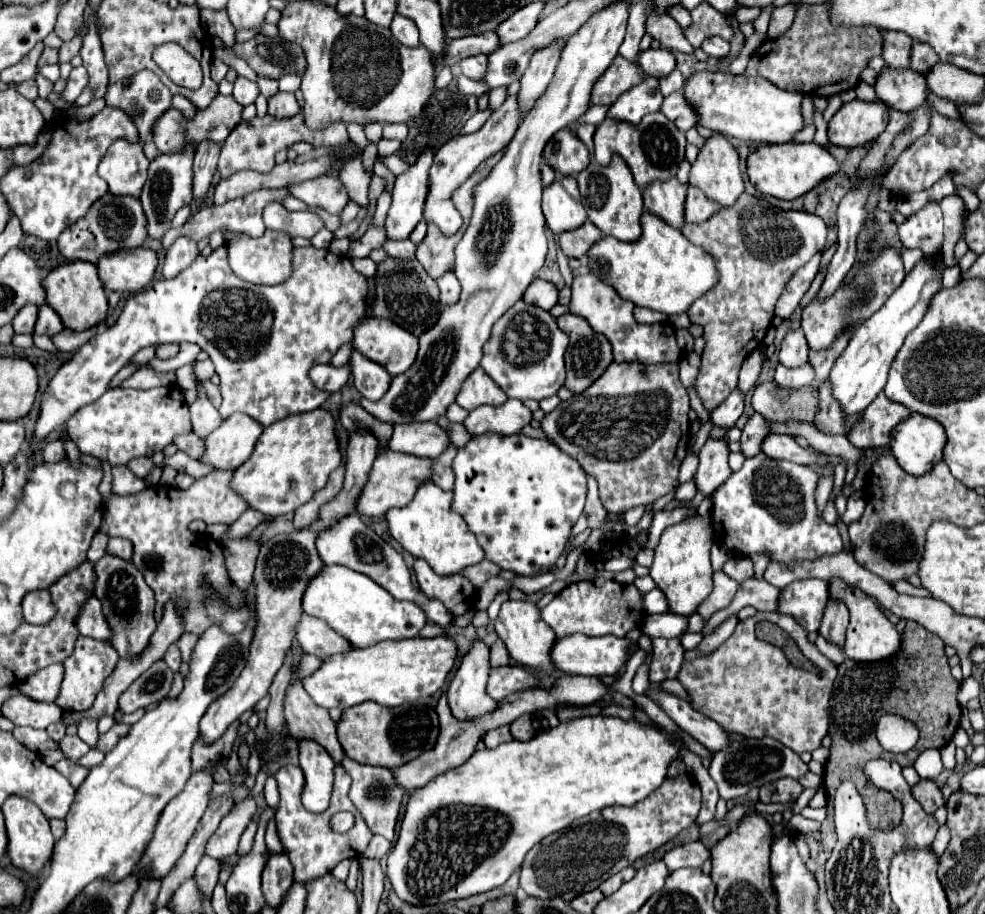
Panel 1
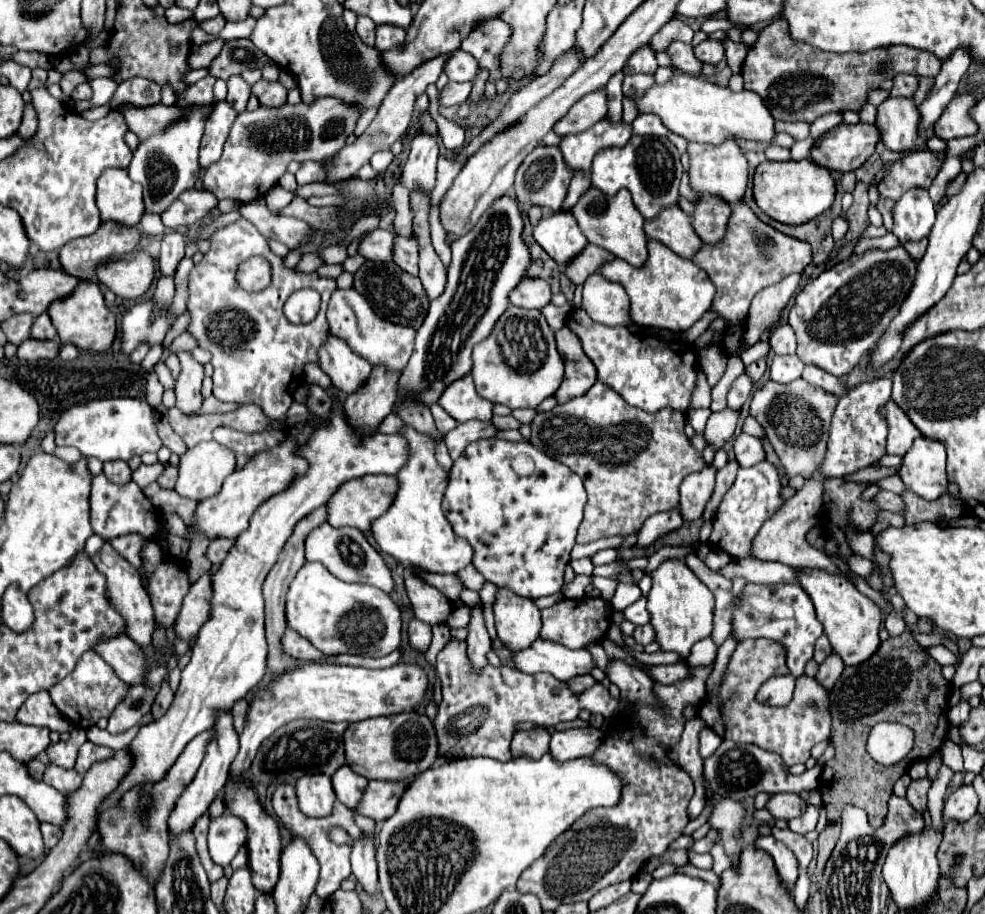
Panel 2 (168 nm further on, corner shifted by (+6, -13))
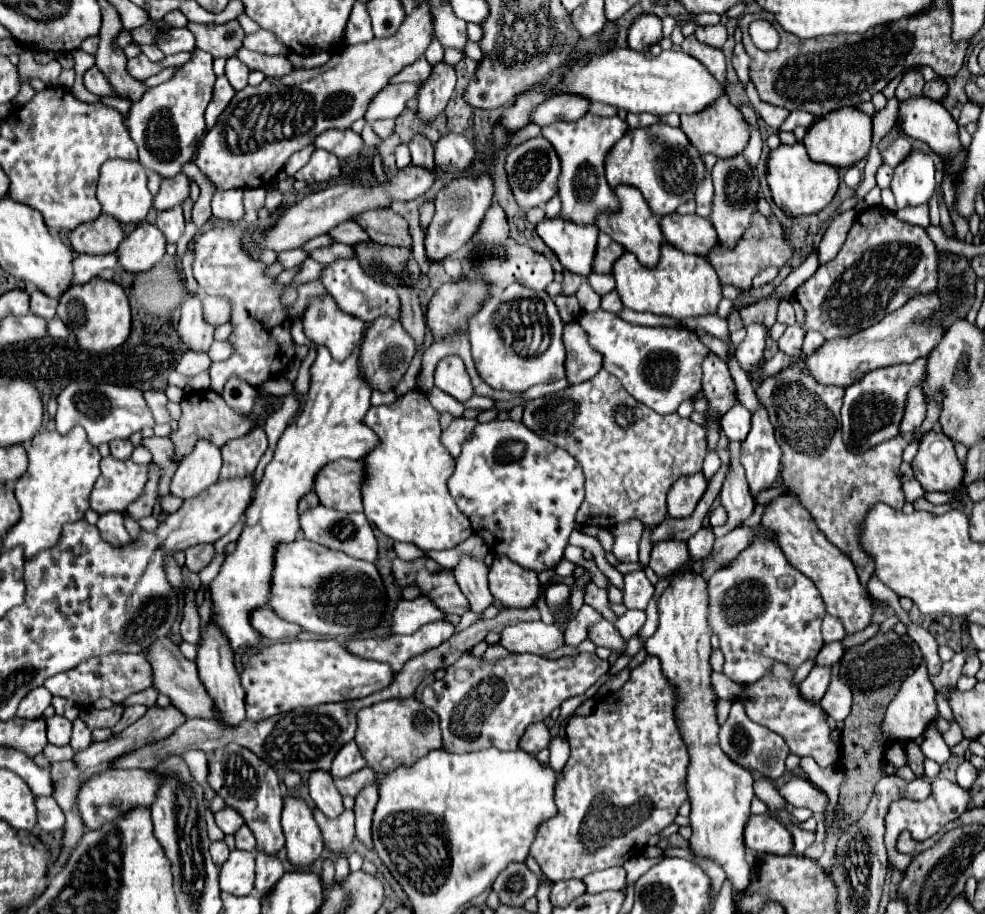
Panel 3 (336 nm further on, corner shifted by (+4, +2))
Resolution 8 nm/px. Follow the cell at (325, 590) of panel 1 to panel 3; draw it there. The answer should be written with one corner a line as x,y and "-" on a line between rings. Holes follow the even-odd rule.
296,538
276,548
270,606
280,618
300,624
306,632
350,638
380,624
388,608
388,598
384,580
372,562
322,548
306,538

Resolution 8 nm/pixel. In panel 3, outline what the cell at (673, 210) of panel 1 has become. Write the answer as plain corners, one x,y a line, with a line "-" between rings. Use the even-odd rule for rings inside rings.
672,212
672,216
662,216
660,228
670,244
688,254
706,256
710,248
718,242
716,230
710,220
698,214

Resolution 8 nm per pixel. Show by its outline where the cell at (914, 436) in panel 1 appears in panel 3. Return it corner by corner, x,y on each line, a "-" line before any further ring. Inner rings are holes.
930,430
922,436
912,460
914,478
926,492
948,492
962,484
964,470
956,458
954,446
944,432

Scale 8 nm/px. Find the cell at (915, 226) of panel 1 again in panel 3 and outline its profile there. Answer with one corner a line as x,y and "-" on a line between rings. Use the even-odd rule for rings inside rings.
912,150
912,154
894,170
892,192
898,208
928,204
934,196
936,168
932,158
920,150

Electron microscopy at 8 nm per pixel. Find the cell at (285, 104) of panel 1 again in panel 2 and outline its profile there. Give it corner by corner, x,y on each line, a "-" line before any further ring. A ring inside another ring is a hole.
260,79
254,87
252,87
252,93
260,99
262,105
268,105
268,107
278,107
282,103
286,103
286,89
284,85
280,85
278,81
266,81
266,79

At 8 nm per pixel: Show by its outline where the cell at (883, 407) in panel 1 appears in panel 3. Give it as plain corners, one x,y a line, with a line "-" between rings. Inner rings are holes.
912,388
908,392
908,406
904,412
904,420
900,424
900,434
910,434
916,426
920,426
926,418
926,400
920,388

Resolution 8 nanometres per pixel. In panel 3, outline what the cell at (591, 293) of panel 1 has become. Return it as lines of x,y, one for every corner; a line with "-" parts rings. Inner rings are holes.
604,310
582,312
578,324
586,330
590,346
602,354
604,370
614,374
628,394
658,414
676,412
686,398
702,390
702,360
710,350
700,342
696,332
638,326

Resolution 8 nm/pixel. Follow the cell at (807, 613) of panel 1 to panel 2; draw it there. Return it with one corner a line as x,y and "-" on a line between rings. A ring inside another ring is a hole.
748,583
740,597
732,595
732,633
730,635
736,639
736,643
740,643
742,639
760,639
760,637
778,641
786,649
786,663
788,663
792,675
798,677
804,673
806,663
814,655
814,643
822,635
822,625
818,623
818,619
814,615
814,605
812,605
810,597
806,595
806,591
800,585
754,585
754,583

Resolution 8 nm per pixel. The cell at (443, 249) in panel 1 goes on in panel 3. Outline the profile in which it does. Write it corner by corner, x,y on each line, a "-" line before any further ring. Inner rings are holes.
390,208
384,210
372,210
372,212
362,212
356,216
356,222
368,232
370,240
376,244
386,244
386,246
402,246
402,248
412,248
412,236
408,230
408,222
396,214

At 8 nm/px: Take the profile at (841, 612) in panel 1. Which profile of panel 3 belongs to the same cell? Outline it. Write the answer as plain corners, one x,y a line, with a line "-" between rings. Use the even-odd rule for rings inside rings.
824,666
824,668
812,668
812,672
808,674
808,678
800,684
800,692
806,700
814,700
820,702
822,696
828,690
830,684
830,676
832,676
832,666

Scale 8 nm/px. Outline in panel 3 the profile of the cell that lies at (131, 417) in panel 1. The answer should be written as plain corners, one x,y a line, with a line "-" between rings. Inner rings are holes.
72,382
58,396
58,414
56,430
68,434
74,426
82,426
88,434
90,444
100,446
114,438
130,438
134,432
140,432
146,426
154,426
152,412
144,400
142,390
114,386
114,384
94,384
94,382

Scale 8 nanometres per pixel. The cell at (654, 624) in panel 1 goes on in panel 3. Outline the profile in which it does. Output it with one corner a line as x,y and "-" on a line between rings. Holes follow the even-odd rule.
628,610
622,618
616,620
614,626
620,630
624,640
628,640
632,634
640,632
640,628
644,626
644,620
646,620
646,612
642,612
642,610

